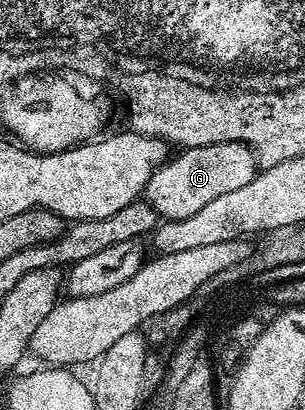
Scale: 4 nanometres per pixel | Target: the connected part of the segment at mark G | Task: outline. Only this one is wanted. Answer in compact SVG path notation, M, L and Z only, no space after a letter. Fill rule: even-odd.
M218 143L189 147L172 154L149 177L145 192L146 202L164 220L193 217L208 201L249 185L257 173L255 155L245 143ZM179 154L179 155L175 155Z

